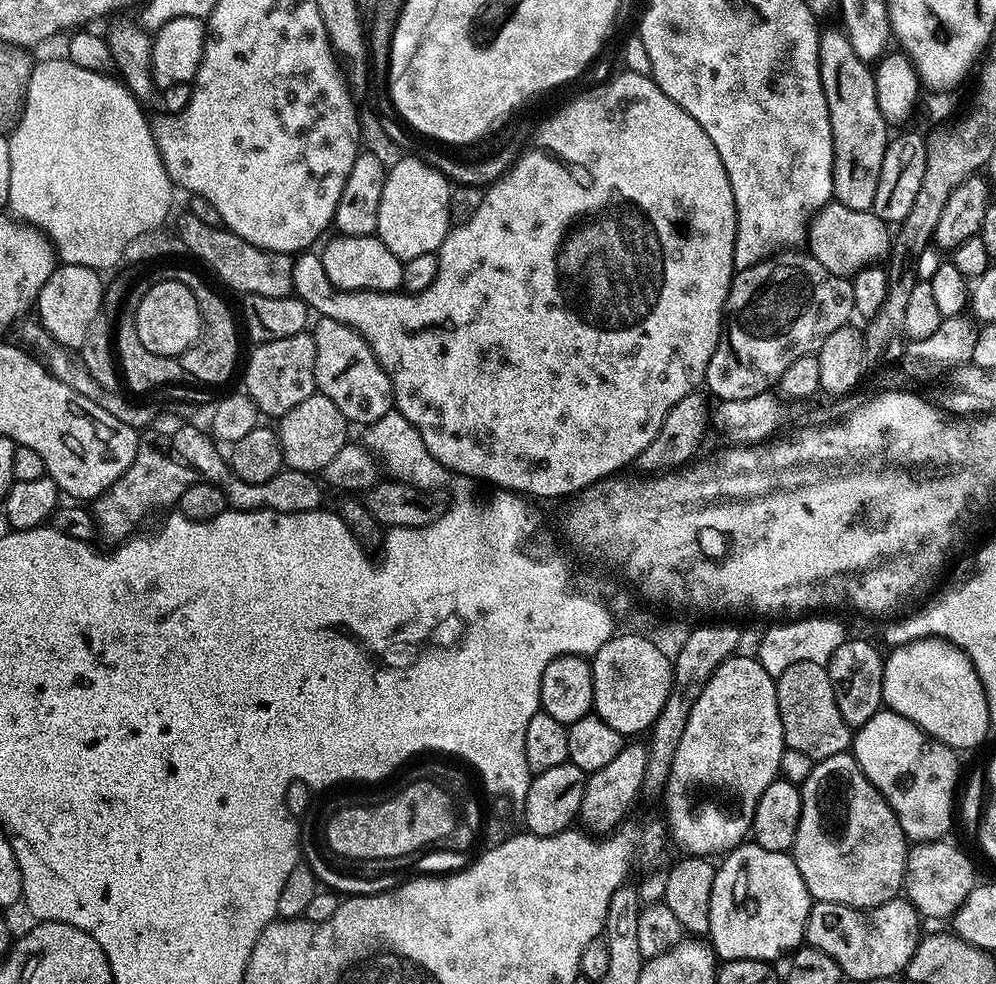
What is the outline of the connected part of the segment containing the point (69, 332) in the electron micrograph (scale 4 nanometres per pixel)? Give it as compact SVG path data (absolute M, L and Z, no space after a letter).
M61 263L50 274L50 278L46 278L46 286L42 286L38 294L34 312L39 323L67 348L81 348L86 342L86 330L90 322L94 322L94 318L101 315L100 303L104 300L104 284L100 281L100 276L97 269L81 264Z

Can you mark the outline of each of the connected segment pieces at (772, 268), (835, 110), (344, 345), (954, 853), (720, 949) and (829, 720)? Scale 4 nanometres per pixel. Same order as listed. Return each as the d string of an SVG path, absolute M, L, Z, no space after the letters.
M808 254L796 256L793 260L776 259L780 258L763 260L749 268L741 268L733 275L724 307L726 319L722 335L704 375L707 391L713 397L716 395L717 401L745 400L775 389L793 362L819 352L822 342L826 342L834 330L853 319L856 307L851 279L830 273Z
M825 27L821 31L818 58L822 90L826 94L826 106L830 110L830 130L834 146L832 195L835 203L850 210L871 212L874 194L878 191L878 174L882 174L882 158L886 154L886 146L890 139L890 126L882 118L882 112L878 110L878 98L874 94L876 73L862 58L858 58L858 54L854 54L854 46L850 46L847 35L839 29L836 31Z
M320 316L317 321L316 328L314 324L311 329L314 338L316 392L330 398L330 402L342 410L344 419L353 425L367 426L378 422L378 418L394 408L390 378L374 358L368 343L354 329L325 316Z
M920 842L908 849L907 870L904 871L903 893L921 917L944 920L955 916L978 883L972 860L949 842Z
M754 842L740 844L719 861L714 890L710 890L707 935L712 950L721 961L776 962L779 956L787 957L805 943L804 931L813 903L796 861L788 852L766 850Z
M794 662L780 676L775 677L778 714L782 718L784 743L802 754L810 754L813 762L834 754L848 752L852 747L853 729L838 711L834 702L834 686L827 667L818 662Z

